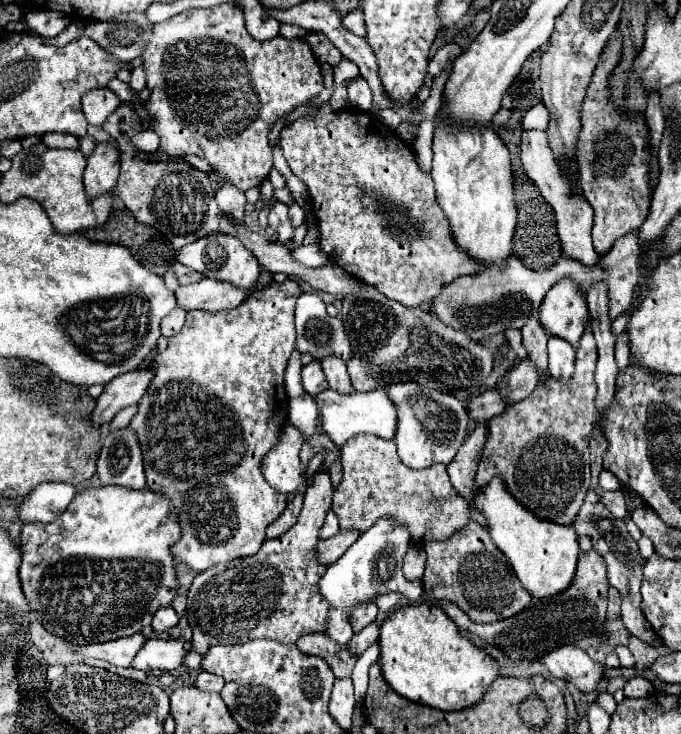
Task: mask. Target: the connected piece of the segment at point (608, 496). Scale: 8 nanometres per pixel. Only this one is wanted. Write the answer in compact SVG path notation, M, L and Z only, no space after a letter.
M598 488L596 492L600 494L604 506L608 508L615 518L622 519L626 515L626 500L624 500L624 494L620 490L618 492L604 492L602 488Z

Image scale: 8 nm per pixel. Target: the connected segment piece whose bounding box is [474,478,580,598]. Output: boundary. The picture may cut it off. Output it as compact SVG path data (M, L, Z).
M494 478L484 492L476 492L474 506L486 514L492 540L506 554L518 580L534 598L548 598L570 588L580 554L576 530L548 520L538 520L522 504L512 500L500 478Z

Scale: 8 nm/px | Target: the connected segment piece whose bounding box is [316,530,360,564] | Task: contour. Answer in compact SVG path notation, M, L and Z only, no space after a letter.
M340 530L336 536L328 538L328 540L322 540L318 544L318 560L322 564L332 564L336 562L348 548L352 542L356 542L360 536L360 532L352 532L352 530Z

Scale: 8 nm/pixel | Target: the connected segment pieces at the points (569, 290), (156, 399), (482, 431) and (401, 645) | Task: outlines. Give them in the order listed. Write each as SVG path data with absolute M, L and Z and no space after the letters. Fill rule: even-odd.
M558 280L548 290L540 304L540 322L550 336L560 336L572 346L578 346L588 322L588 306L584 294L572 280Z
M286 280L282 284L272 282L266 290L254 292L244 304L240 304L238 308L232 308L228 312L188 312L184 328L178 334L174 334L172 338L168 338L168 348L164 352L154 356L156 376L152 378L144 398L140 400L140 410L132 418L130 428L136 432L136 436L140 440L140 446L142 446L148 488L168 496L172 500L174 508L176 508L176 514L180 516L182 538L172 546L172 554L174 554L174 558L178 558L180 562L184 562L186 566L190 566L196 572L204 572L204 570L208 570L208 568L212 568L214 564L220 564L220 562L226 564L226 562L232 562L236 558L256 554L260 550L262 542L266 540L264 538L266 526L270 522L274 522L284 512L284 508L288 504L288 494L276 492L276 488L272 488L264 480L264 476L262 476L262 458L280 440L280 430L282 430L282 426L288 418L288 396L286 396L286 390L284 390L284 370L286 370L286 364L288 364L288 358L290 358L292 350L296 348L294 306L296 306L296 300L300 298L300 294L302 294L302 288L294 280Z
M476 422L476 428L468 434L458 456L454 458L454 462L448 464L448 474L454 490L468 502L472 502L472 488L474 488L472 482L484 442L486 442L486 422Z
M426 602L398 606L382 622L380 666L394 692L442 712L478 704L490 684L500 678L498 662L464 638L442 608Z

